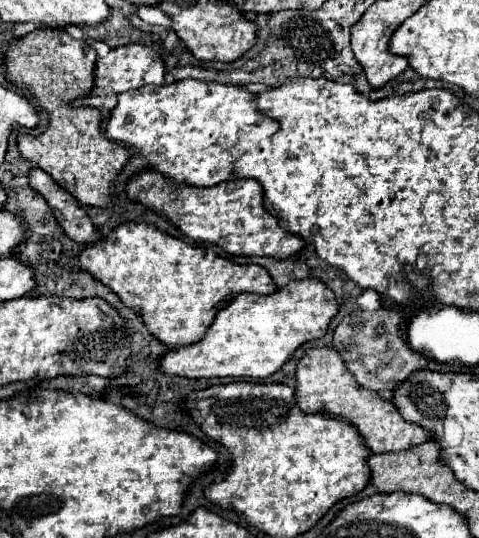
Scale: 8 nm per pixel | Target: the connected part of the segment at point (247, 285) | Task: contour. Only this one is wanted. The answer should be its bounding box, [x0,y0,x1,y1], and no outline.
[78,224,276,346]

